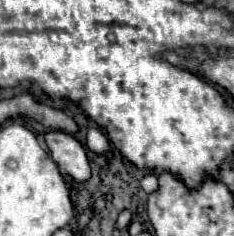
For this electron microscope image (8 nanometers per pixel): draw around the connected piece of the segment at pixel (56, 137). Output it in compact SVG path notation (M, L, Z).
M50 130L44 134L44 142L50 150L52 160L58 164L62 172L70 174L74 180L80 182L90 178L90 164L86 158L86 150L72 134Z

